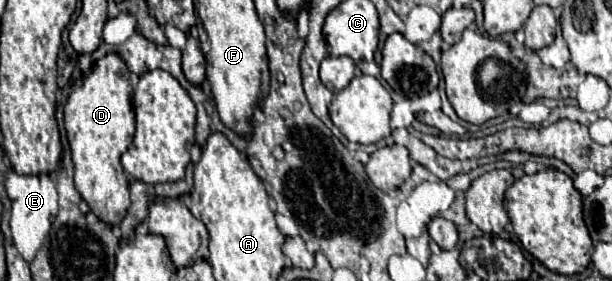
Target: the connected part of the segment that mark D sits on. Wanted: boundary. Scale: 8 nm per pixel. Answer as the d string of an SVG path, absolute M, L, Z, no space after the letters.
M108 52L92 64L88 74L74 80L64 106L64 128L74 160L76 190L102 222L110 226L118 224L130 204L128 176L120 164L120 156L132 144L136 130L130 72L118 52Z

